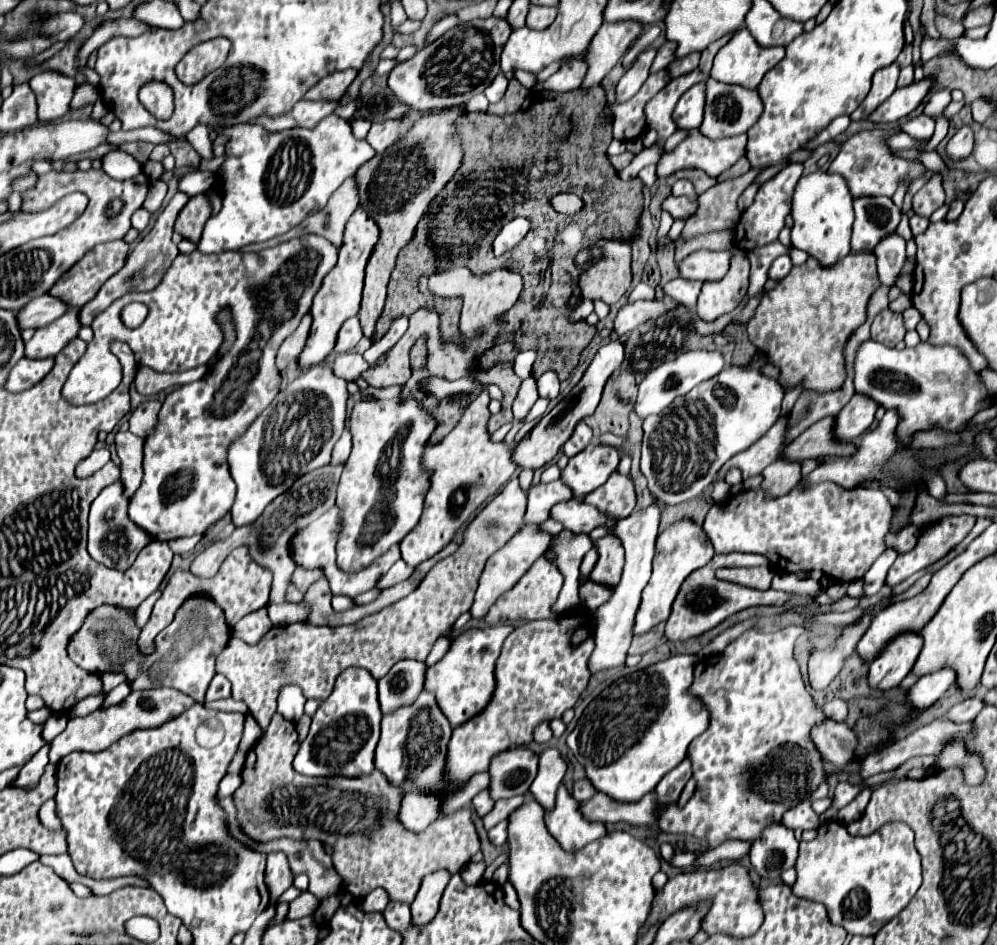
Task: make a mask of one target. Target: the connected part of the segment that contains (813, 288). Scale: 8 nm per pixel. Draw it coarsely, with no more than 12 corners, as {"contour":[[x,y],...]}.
{"contour":[[874,253],[792,267],[748,335],[784,391],[844,385]]}

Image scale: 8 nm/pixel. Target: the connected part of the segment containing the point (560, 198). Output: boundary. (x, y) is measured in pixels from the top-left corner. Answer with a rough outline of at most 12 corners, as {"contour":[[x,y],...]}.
{"contour":[[558,193],[550,199],[554,211],[574,215],[584,207],[574,193]]}

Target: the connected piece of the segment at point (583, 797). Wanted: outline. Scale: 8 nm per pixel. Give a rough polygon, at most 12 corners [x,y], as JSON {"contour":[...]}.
{"contour":[[588,779],[574,783],[576,801],[588,801],[596,789]]}

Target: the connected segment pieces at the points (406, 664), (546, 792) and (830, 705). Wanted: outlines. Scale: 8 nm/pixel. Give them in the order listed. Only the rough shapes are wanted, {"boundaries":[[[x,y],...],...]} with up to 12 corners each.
{"boundaries":[[[398,661],[378,681],[382,713],[412,703],[424,663]],[[560,751],[540,753],[538,777],[530,785],[542,807],[552,807],[566,773]],[[832,699],[822,705],[824,715],[844,721],[848,705],[844,699]]]}

